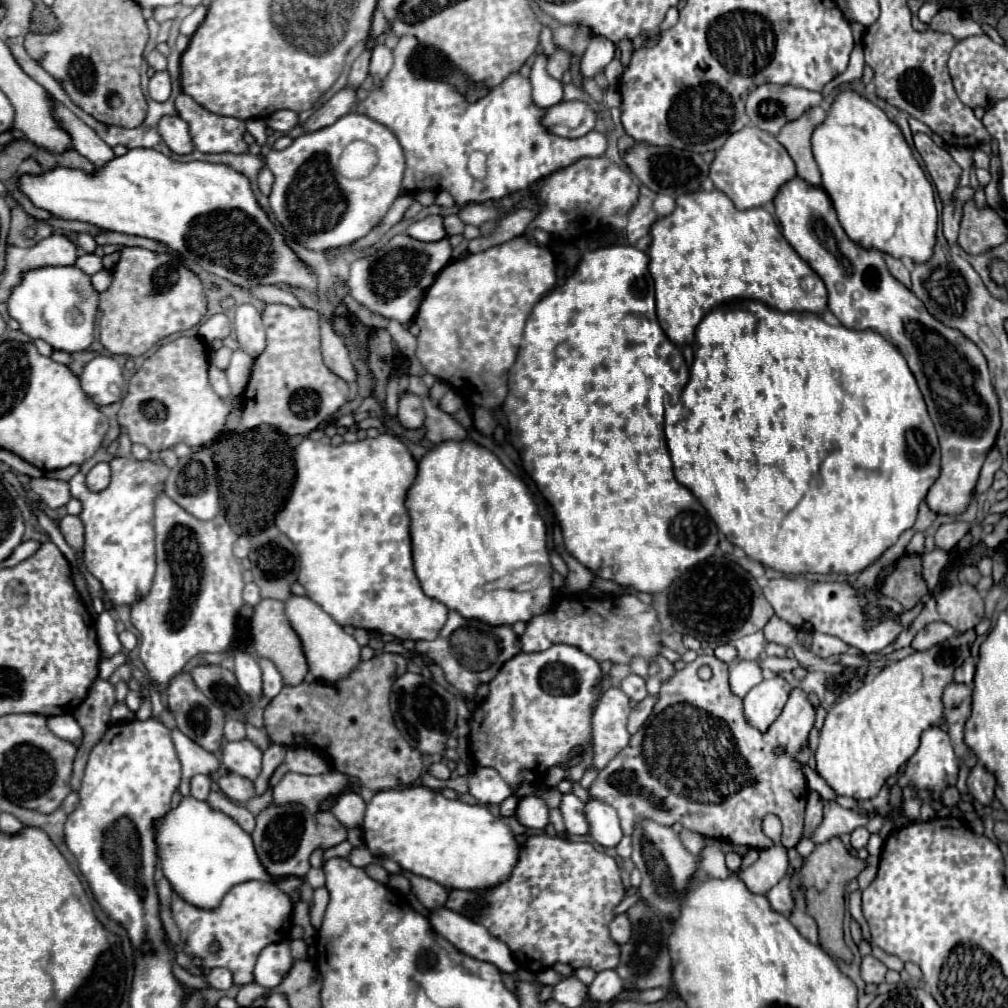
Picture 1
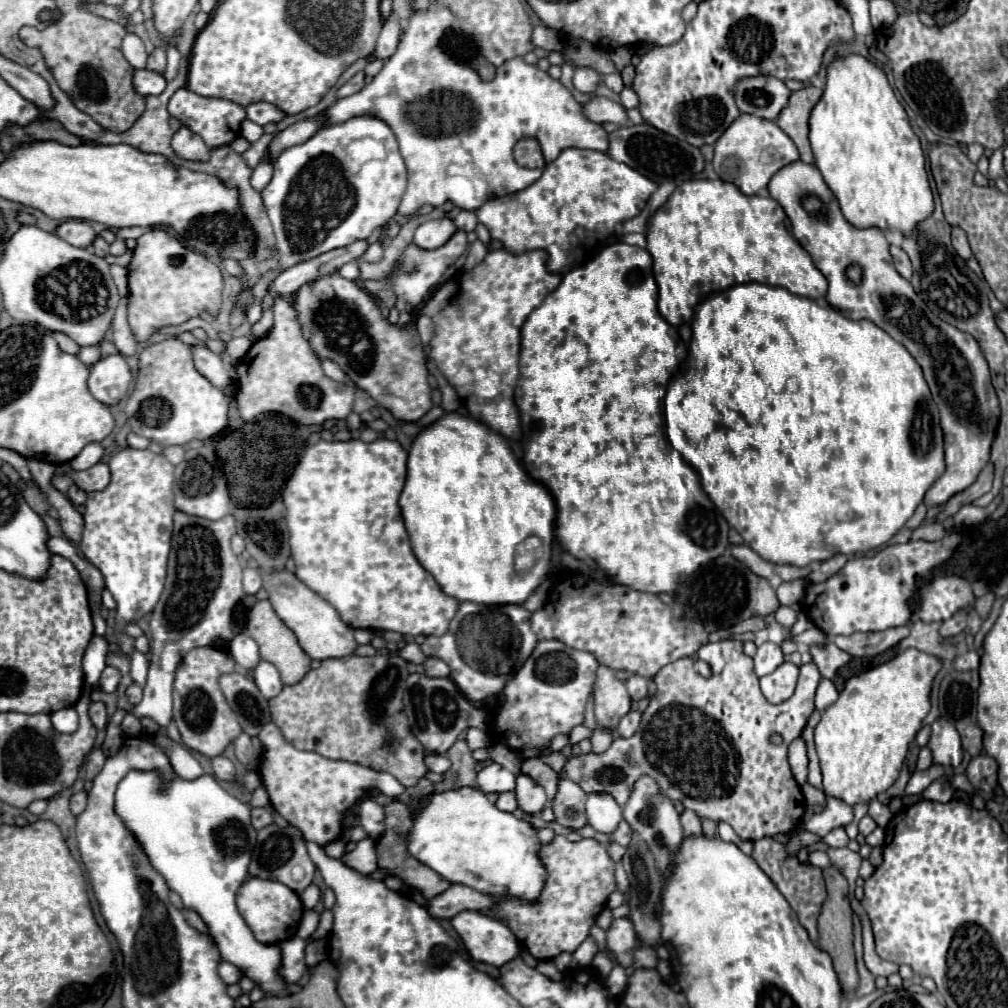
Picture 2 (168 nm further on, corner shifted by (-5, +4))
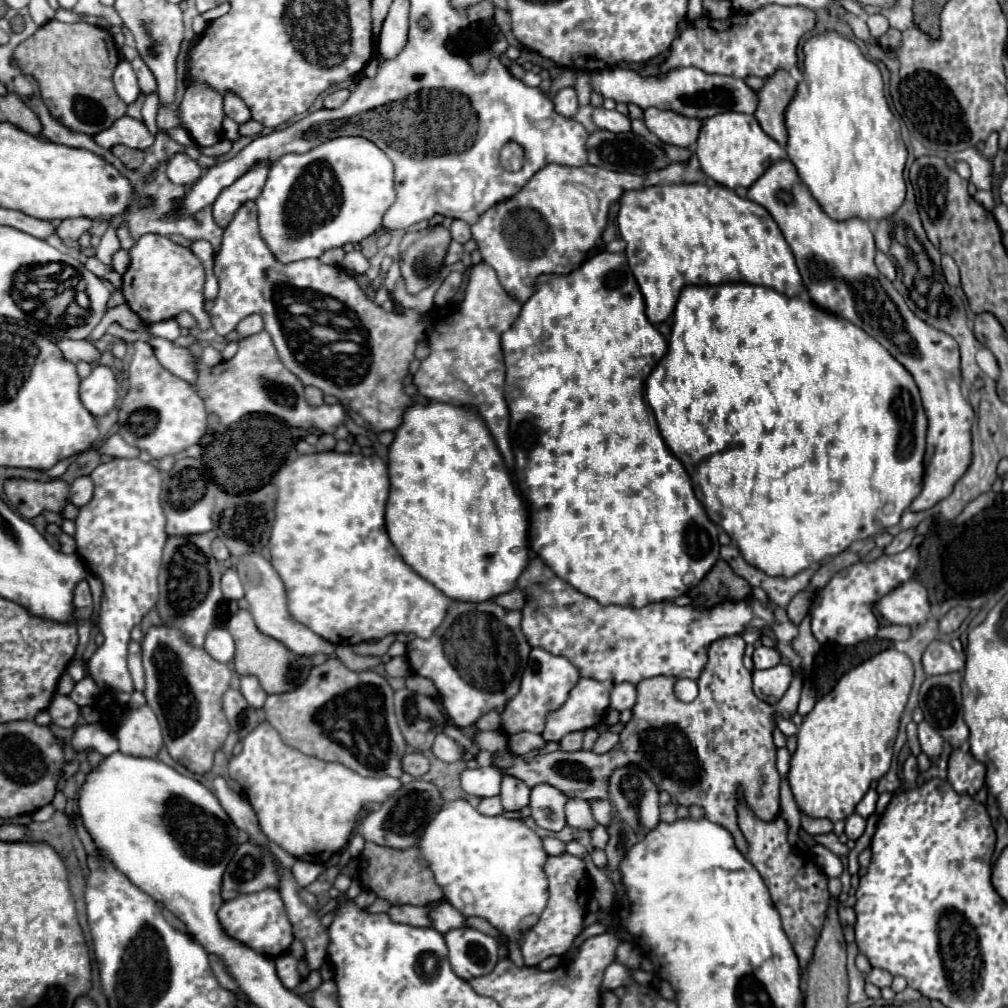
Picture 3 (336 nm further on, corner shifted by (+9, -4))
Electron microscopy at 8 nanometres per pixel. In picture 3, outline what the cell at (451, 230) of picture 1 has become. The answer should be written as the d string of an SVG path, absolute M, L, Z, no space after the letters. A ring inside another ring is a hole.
M453 221L451 223L451 227L449 227L449 231L451 231L451 237L455 239L455 241L459 241L459 243L467 243L469 239L471 239L471 227L465 223L465 221Z

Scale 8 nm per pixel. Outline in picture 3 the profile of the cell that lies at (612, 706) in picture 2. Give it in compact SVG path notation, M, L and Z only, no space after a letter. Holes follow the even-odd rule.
M583 677L571 689L567 703L559 711L553 711L547 715L547 727L543 731L543 739L545 741L561 741L565 725L583 725L583 729L587 729L585 725L599 725L603 721L603 715L607 709L609 709L609 689L597 679Z

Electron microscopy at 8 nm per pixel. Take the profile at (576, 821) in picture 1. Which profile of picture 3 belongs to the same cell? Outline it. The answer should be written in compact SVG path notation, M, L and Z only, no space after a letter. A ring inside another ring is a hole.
M541 783L531 789L531 801L529 801L531 815L535 823L547 831L557 833L567 825L565 803L567 795L561 795L561 791L557 791L555 787Z

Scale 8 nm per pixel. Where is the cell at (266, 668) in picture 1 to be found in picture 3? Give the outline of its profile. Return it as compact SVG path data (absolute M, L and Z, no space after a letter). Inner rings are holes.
M253 675L241 677L241 693L251 707L263 707L265 699L267 699L267 693L261 689L259 679Z

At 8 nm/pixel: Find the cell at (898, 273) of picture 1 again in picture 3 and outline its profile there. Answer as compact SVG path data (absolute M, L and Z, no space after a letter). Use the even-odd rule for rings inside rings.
M877 251L875 263L877 263L877 269L879 269L889 281L895 281L895 265L893 265L893 261L891 261L883 251Z

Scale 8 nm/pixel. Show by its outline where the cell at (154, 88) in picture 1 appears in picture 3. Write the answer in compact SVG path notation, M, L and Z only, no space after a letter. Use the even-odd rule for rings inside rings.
M127 59L117 65L117 69L115 69L115 73L113 73L113 85L115 85L117 95L119 95L127 105L135 103L135 101L139 99L139 95L141 95L141 89L139 89L139 85L137 85L137 77L135 77L135 73L133 73L133 69L131 69L131 63L129 63Z

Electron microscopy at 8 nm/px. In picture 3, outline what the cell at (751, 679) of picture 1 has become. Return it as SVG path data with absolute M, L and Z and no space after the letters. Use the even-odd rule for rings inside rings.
M757 645L755 647L755 653L753 653L753 665L755 669L769 669L769 667L775 667L777 663L781 661L781 655L777 649L769 649L769 647L763 647L763 645Z

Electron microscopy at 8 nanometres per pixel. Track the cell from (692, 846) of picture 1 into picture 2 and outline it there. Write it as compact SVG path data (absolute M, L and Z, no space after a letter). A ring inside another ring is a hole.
M685 809L683 813L681 813L681 825L683 825L683 831L687 833L687 835L701 835L701 819L699 819L699 815L695 815L695 811L691 811L691 809Z

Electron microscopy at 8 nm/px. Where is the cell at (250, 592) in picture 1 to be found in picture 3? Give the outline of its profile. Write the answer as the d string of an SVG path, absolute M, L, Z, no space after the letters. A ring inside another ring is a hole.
M227 569L223 573L223 579L221 579L221 591L227 599L241 599L243 597L243 585L235 573L235 569Z

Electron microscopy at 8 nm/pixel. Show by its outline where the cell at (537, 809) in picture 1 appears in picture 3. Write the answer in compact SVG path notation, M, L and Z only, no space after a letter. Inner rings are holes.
M505 775L501 783L501 803L505 811L519 811L529 805L531 789L521 783L521 779L513 779L513 775Z

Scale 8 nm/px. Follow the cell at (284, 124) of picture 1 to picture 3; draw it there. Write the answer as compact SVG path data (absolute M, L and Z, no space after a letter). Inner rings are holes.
M227 93L225 99L223 99L223 105L225 105L225 115L231 117L233 121L237 121L239 125L251 121L251 111L249 111L249 107L247 107L237 95Z

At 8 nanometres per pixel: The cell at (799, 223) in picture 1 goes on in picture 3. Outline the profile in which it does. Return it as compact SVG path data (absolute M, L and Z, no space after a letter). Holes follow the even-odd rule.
M789 159L773 163L749 189L747 197L763 205L777 221L789 243L811 301L835 313L877 339L915 379L929 419L927 459L923 489L909 505L911 511L927 511L949 497L955 483L971 465L973 407L961 393L961 363L955 339L921 321L903 301L893 283L873 263L875 241L863 219L833 221L823 213Z

